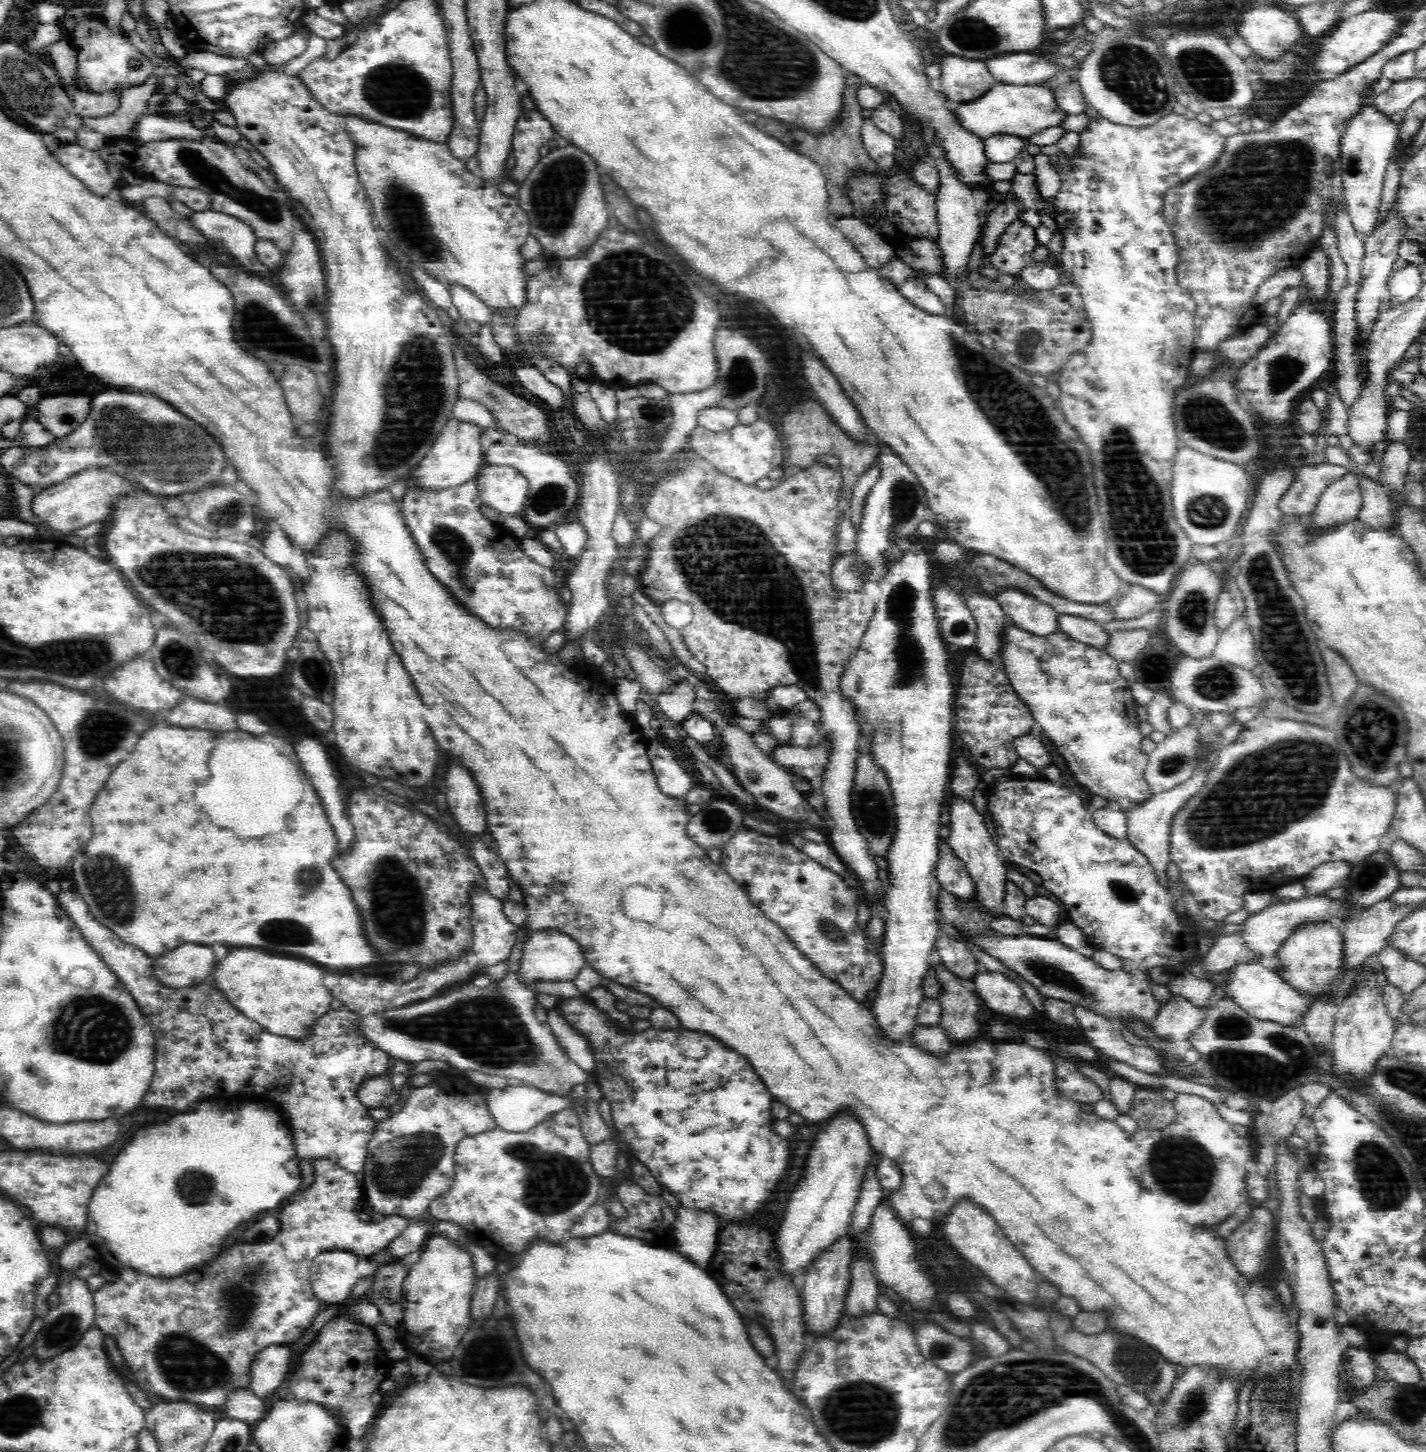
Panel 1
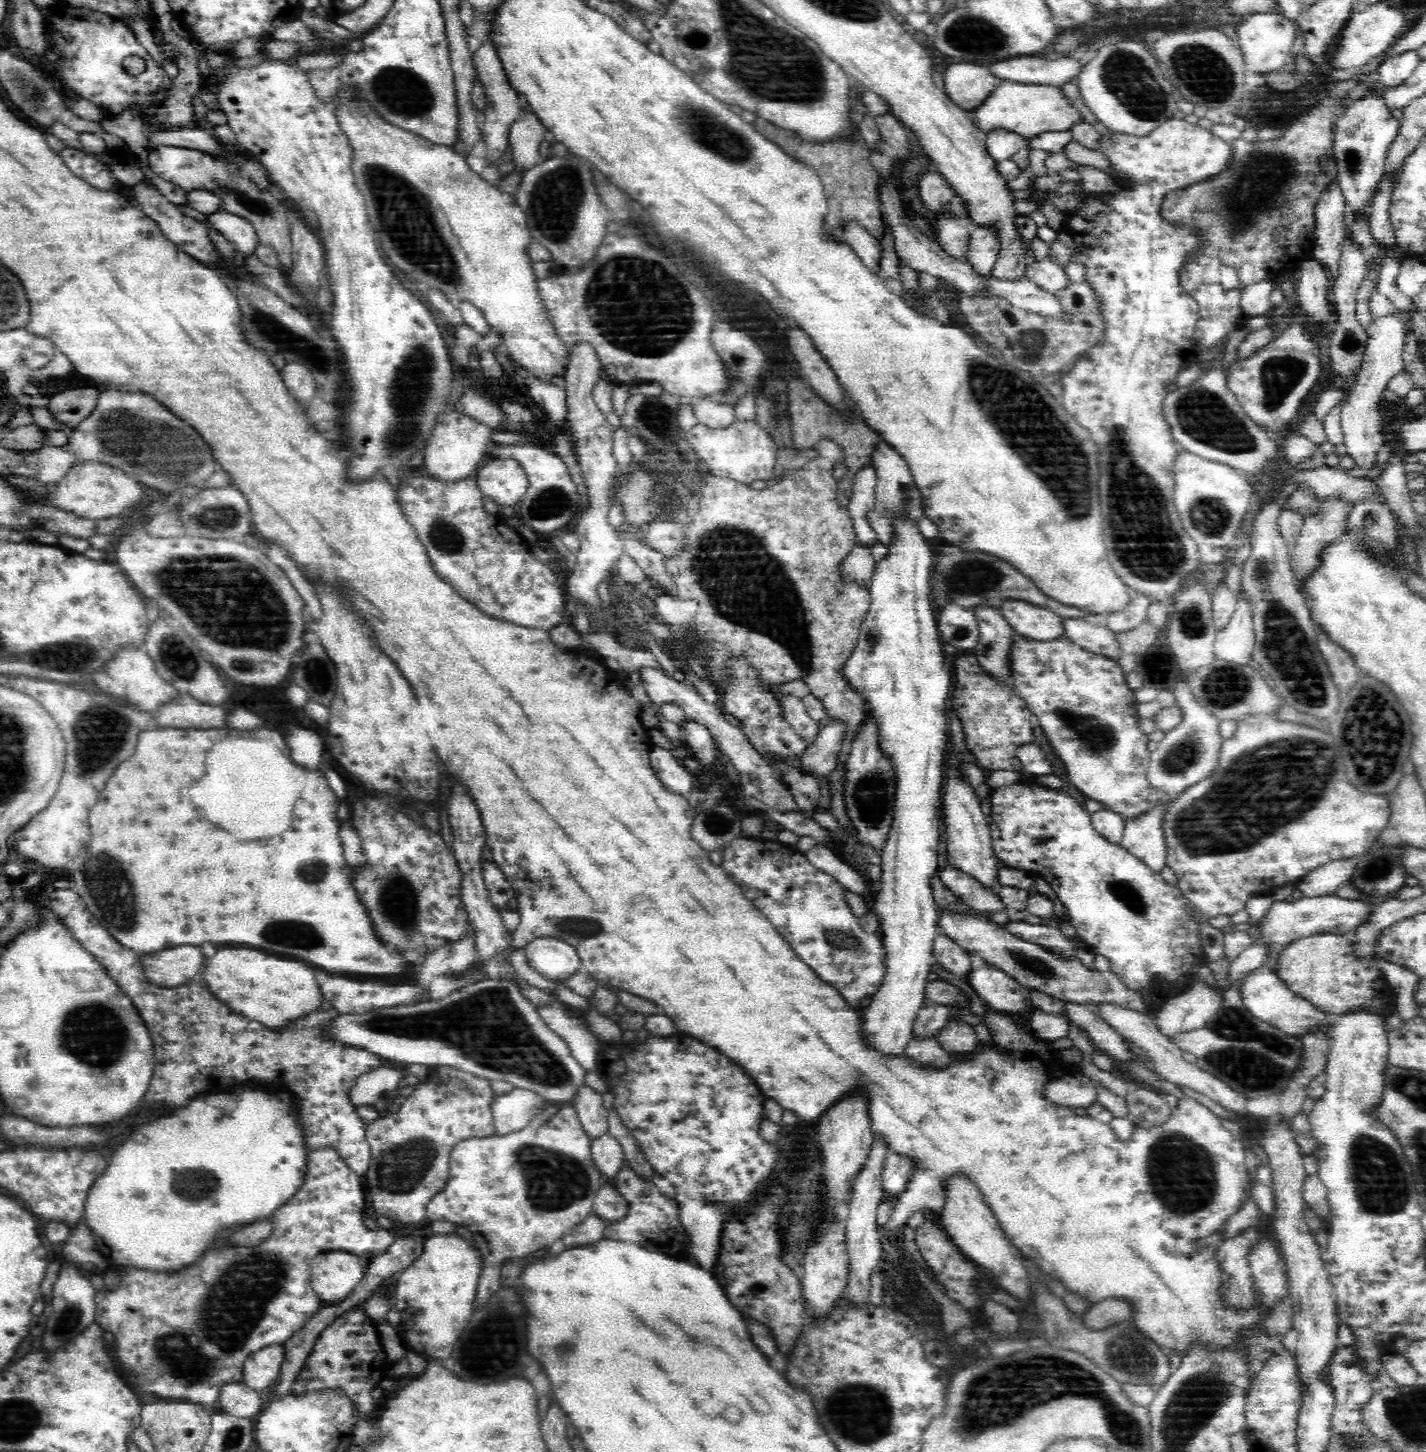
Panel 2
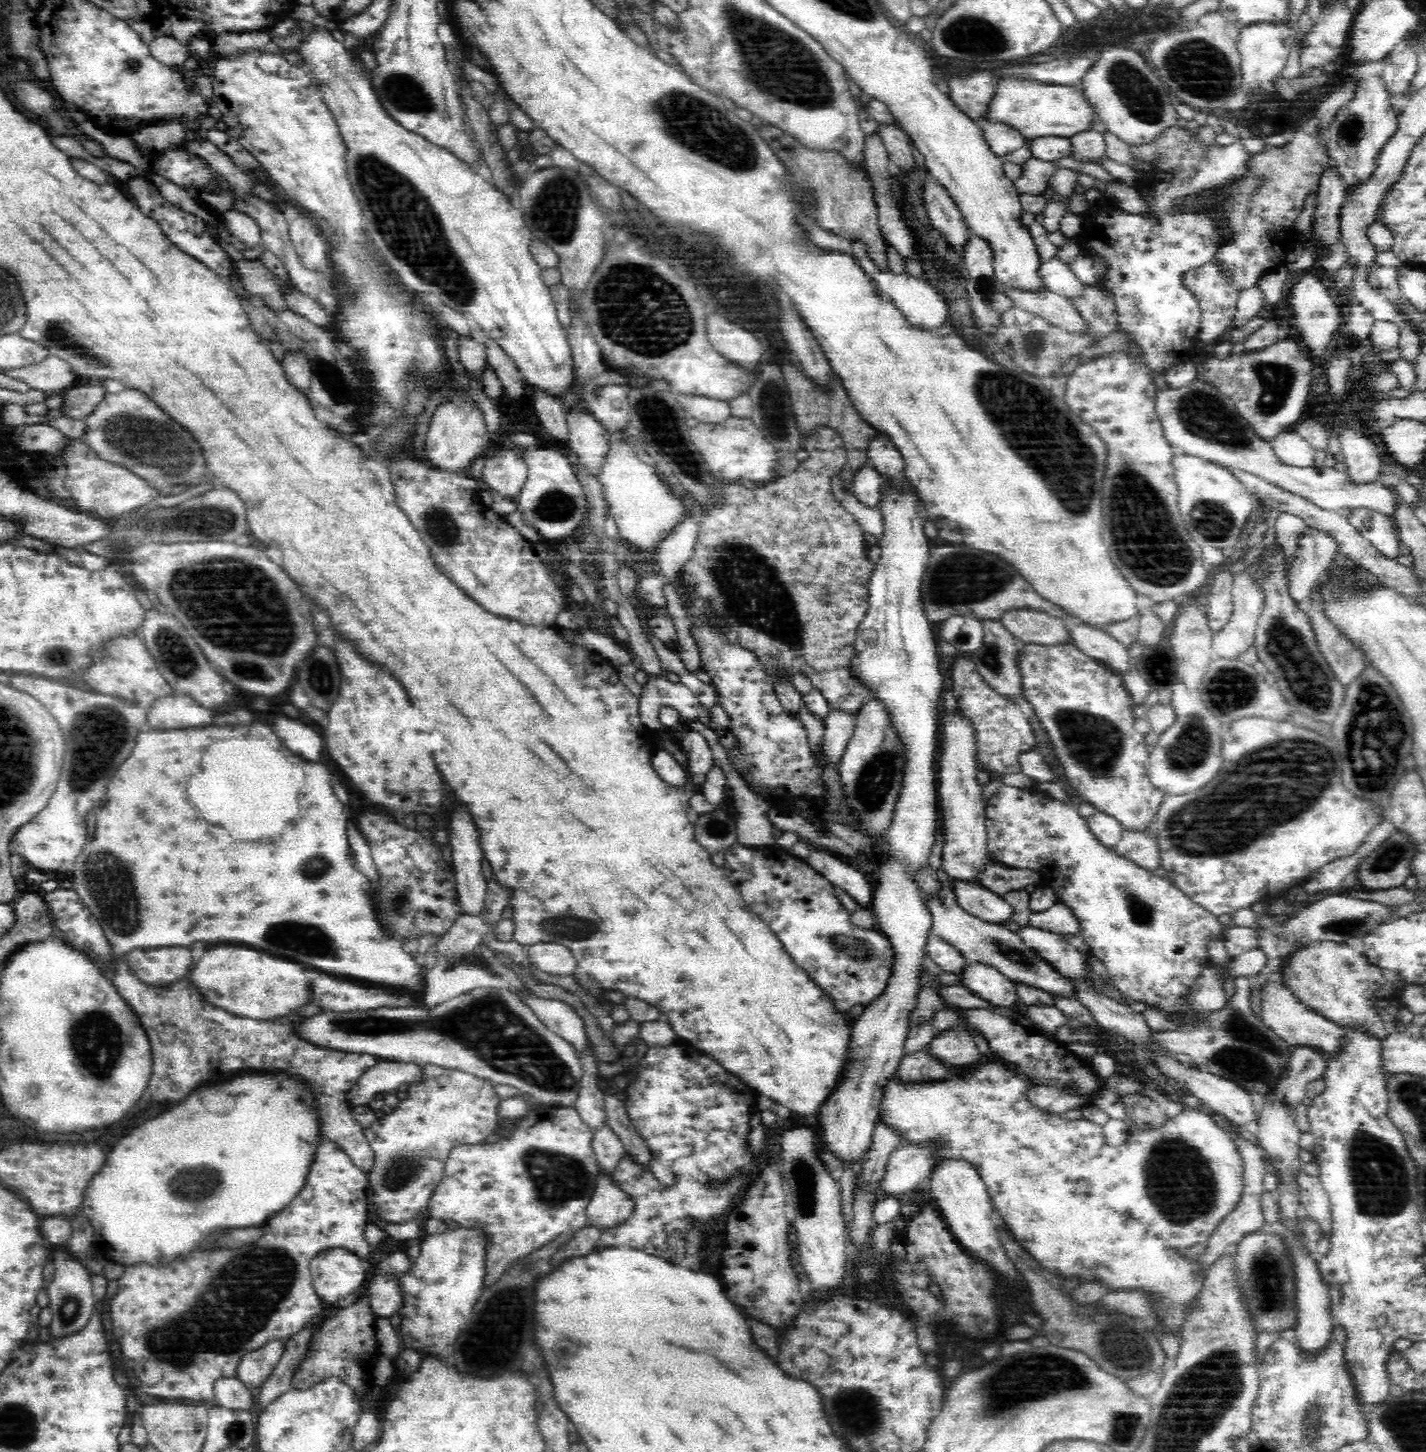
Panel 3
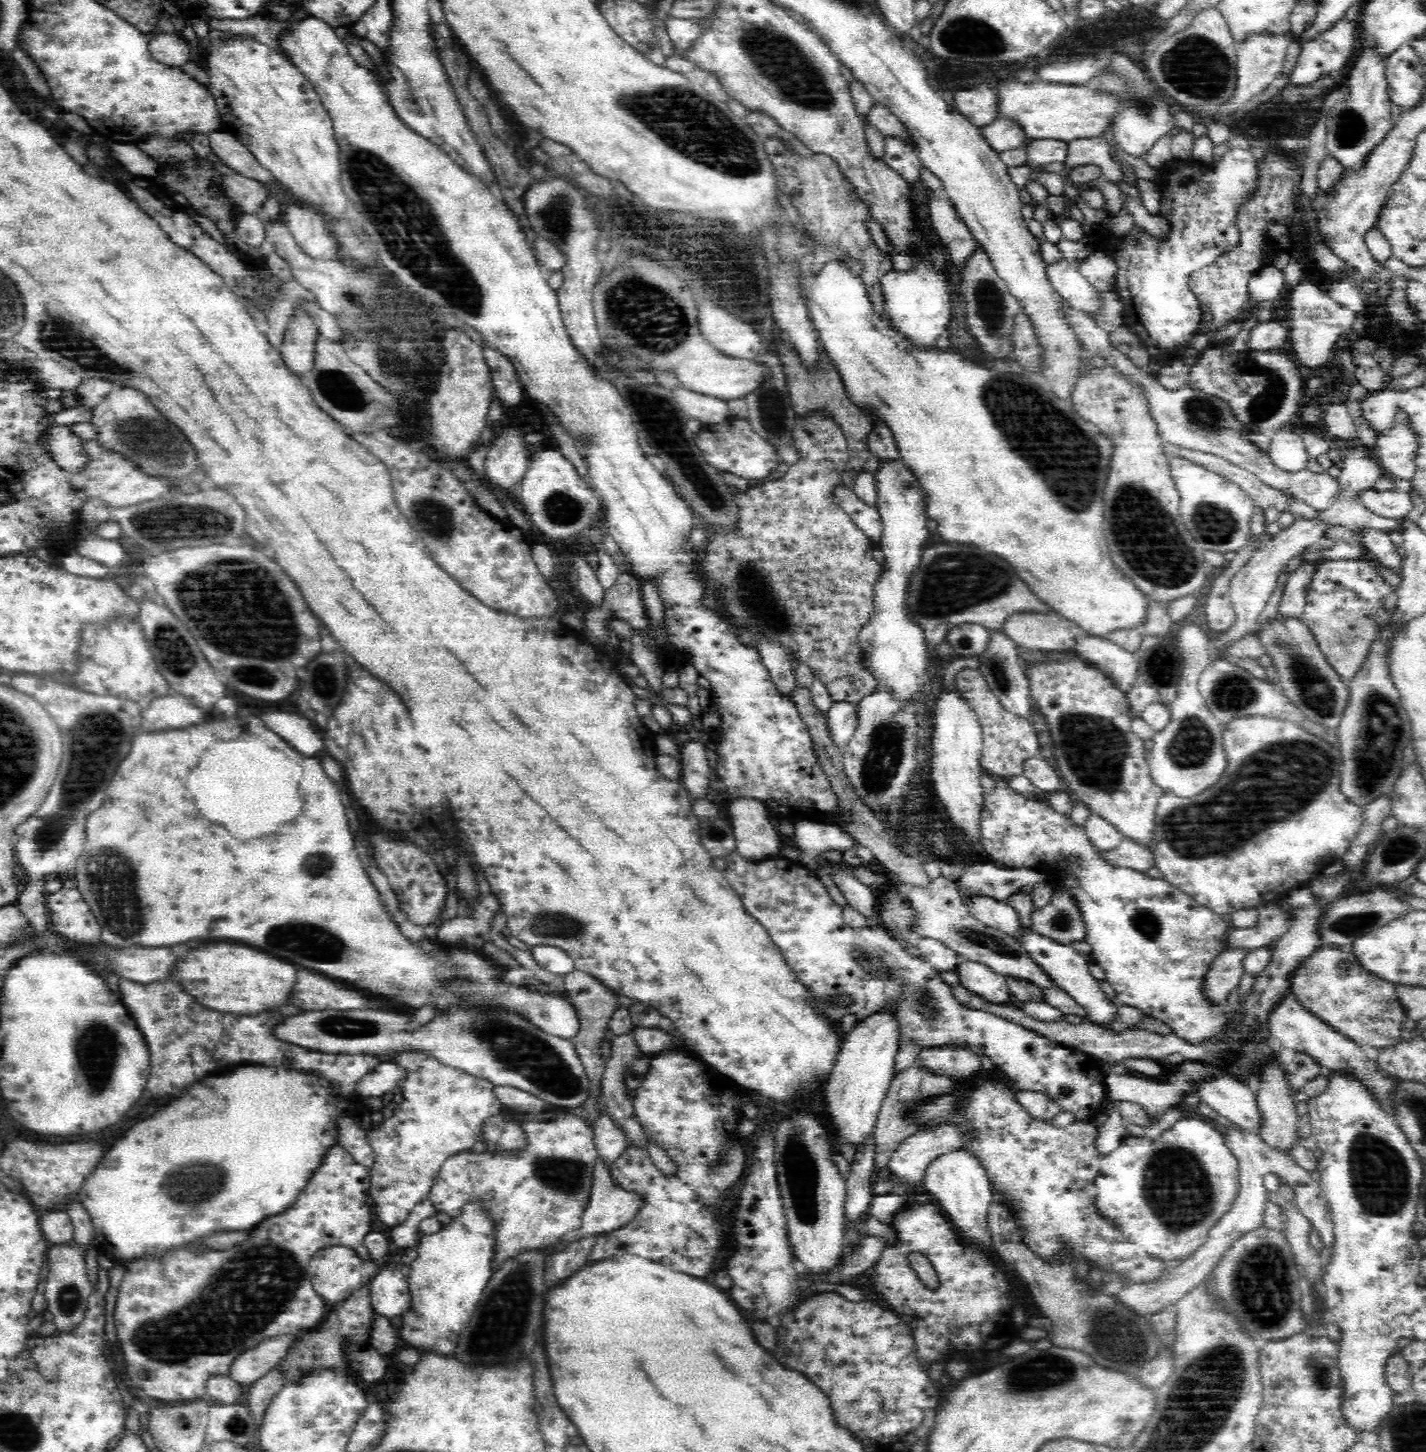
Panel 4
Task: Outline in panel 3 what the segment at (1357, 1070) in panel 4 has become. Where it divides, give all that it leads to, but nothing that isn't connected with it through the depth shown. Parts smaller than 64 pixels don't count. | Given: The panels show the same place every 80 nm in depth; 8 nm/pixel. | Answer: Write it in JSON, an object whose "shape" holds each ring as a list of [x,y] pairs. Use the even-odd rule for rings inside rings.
{"shape":[[[1272,981],[1263,988],[1263,1023],[1272,1030],[1288,1048],[1310,1048],[1320,1053],[1322,1057],[1329,1059],[1343,1055],[1348,1050],[1348,1034],[1345,1028],[1333,1024],[1320,1014],[1307,1008],[1298,1001],[1294,993],[1283,983]]]}

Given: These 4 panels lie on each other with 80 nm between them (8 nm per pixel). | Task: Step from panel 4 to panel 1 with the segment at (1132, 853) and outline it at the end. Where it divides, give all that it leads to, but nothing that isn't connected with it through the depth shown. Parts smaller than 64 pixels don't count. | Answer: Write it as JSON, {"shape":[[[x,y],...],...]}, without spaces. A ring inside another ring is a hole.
{"shape":[[[1204,770],[1204,774],[1196,775],[1180,788],[1156,793],[1155,796],[1153,796],[1152,799],[1148,799],[1146,804],[1141,808],[1125,812],[1127,824],[1125,840],[1128,841],[1140,855],[1144,855],[1144,858],[1152,865],[1153,872],[1156,873],[1161,880],[1165,880],[1166,866],[1170,864],[1170,820],[1172,820],[1174,813],[1184,807],[1184,804],[1187,802],[1186,800],[1200,790],[1200,786],[1202,786],[1202,782],[1204,782],[1204,778],[1206,778],[1205,773],[1207,771],[1208,770]]]}

